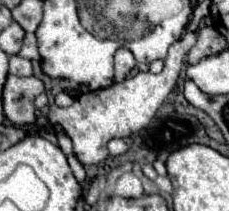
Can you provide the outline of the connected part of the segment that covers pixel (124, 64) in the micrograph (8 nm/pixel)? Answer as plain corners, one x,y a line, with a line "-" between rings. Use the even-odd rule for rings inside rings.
119,48
115,52
115,82
123,82
127,72
135,68
135,58
127,48

